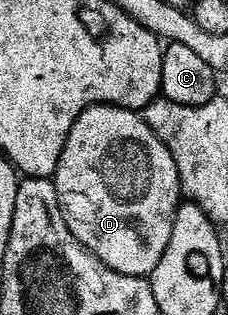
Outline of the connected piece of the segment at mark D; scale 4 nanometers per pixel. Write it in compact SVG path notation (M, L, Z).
M98 104L87 108L74 122L54 177L60 209L78 242L94 253L110 270L127 276L151 277L174 230L176 212L182 203L178 166L170 150L152 133L135 111Z

